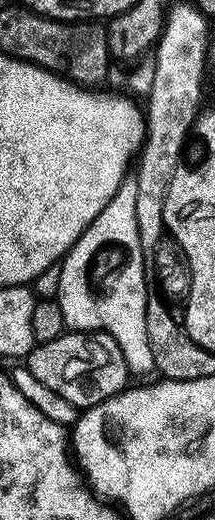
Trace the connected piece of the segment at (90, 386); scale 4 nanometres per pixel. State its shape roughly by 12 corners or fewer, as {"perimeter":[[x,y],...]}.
{"perimeter":[[66,333],[27,366],[78,409],[122,395],[131,372],[119,341]]}

